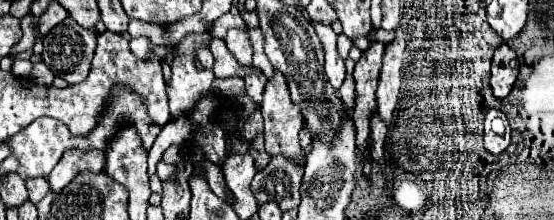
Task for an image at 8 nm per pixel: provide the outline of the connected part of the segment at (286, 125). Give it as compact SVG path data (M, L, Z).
M275 71L273 79L269 79L265 85L261 113L265 119L265 133L263 135L265 135L265 151L269 153L269 157L283 155L289 161L295 161L299 167L303 167L305 165L305 151L299 145L299 129L303 127L303 117L299 113L299 107L291 105L285 77L279 71Z

